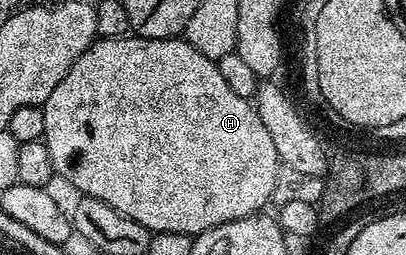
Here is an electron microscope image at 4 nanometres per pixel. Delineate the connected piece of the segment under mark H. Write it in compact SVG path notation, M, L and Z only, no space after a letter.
M126 36L123 38L98 37L92 42L75 60L73 67L59 80L55 92L46 100L43 107L45 112L45 137L47 152L51 152L51 164L58 175L61 174L80 192L84 197L103 200L115 212L143 224L158 234L188 234L196 236L215 228L219 224L227 224L231 220L246 218L252 214L264 211L265 205L270 205L275 192L275 176L282 163L277 158L274 141L267 132L266 125L260 120L256 105L250 99L239 96L223 80L216 61L203 52L199 52L184 37L175 38L138 38Z

